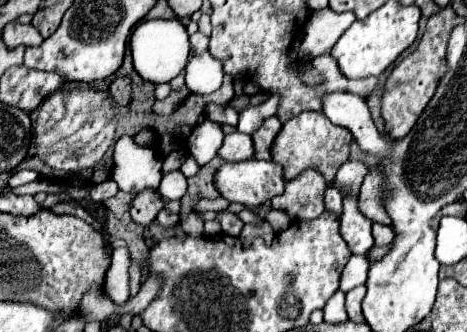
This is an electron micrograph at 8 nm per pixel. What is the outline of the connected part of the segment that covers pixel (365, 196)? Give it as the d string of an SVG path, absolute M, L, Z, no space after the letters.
M370 171L364 177L360 187L360 197L358 197L358 209L370 221L388 225L388 215L384 213L384 207L380 205L380 171Z

